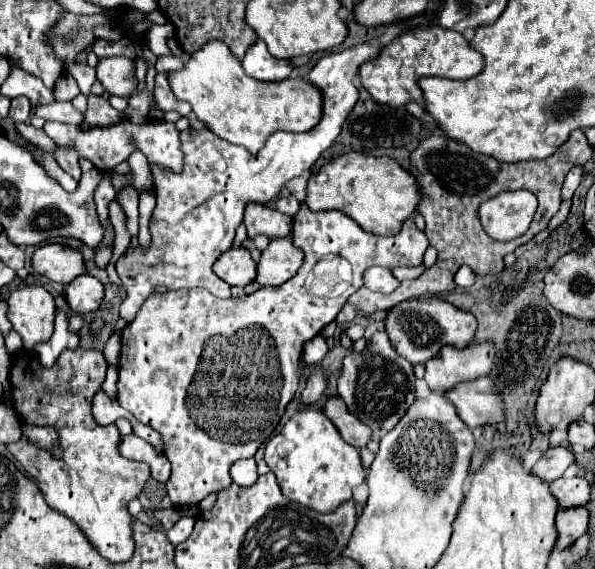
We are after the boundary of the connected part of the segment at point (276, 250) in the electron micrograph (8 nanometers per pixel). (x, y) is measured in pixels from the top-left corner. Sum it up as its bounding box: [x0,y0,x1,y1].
[256,237,304,285]

